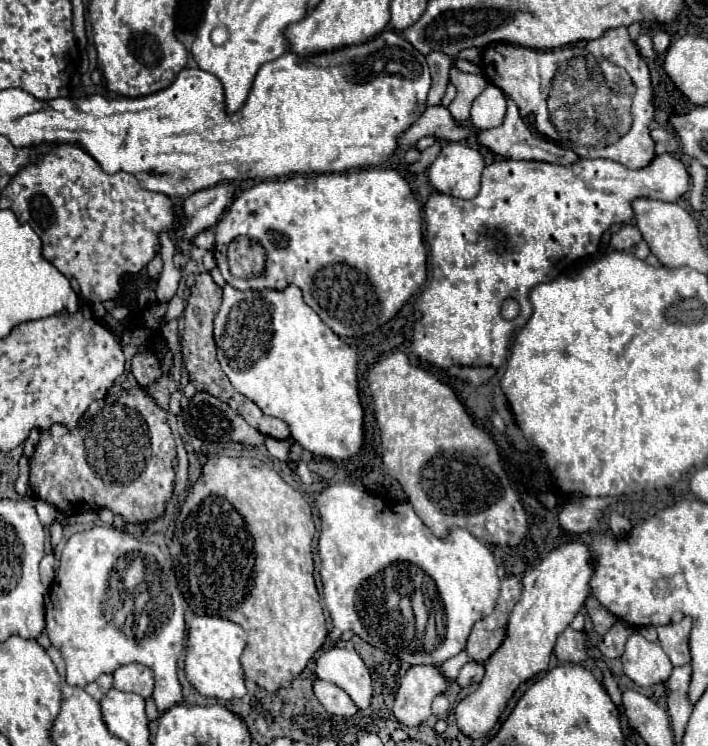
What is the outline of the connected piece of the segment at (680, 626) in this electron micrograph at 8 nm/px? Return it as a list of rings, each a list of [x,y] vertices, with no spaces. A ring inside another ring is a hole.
[[[686,616],[678,624],[658,626],[658,642],[672,660],[674,666],[684,666],[690,662],[690,650],[688,650],[688,638],[690,638],[692,620]]]

